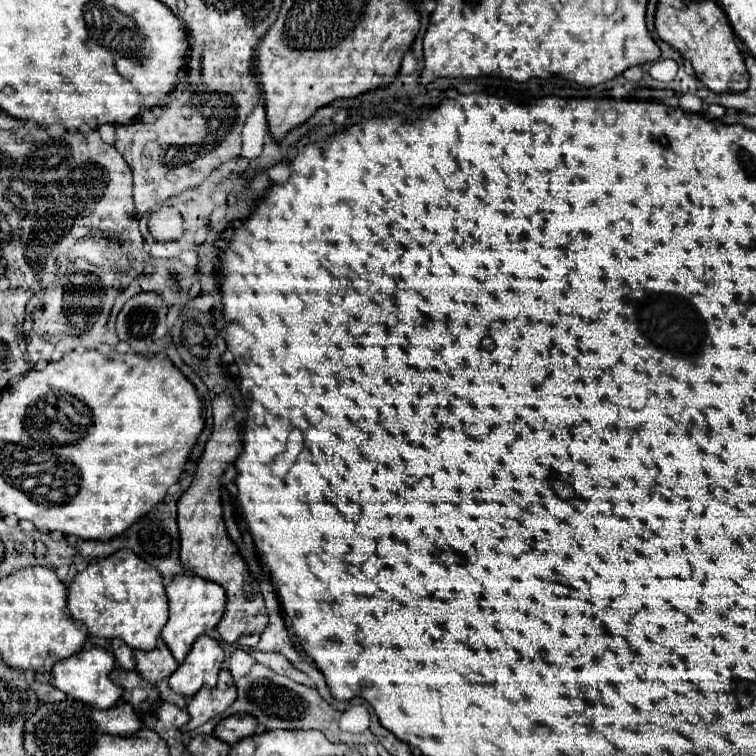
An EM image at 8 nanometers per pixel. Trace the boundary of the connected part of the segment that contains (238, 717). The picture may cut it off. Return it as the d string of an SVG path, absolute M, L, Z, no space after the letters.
M232 714L222 718L214 728L214 736L224 740L226 744L236 744L238 740L252 736L256 732L256 718L252 714Z

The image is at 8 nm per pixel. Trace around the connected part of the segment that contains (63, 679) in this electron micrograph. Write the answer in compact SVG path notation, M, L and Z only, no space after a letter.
M104 648L82 650L62 662L54 664L54 670L52 670L54 686L58 690L62 690L64 694L68 694L76 700L82 700L86 704L92 704L96 708L112 708L122 698L122 686L118 686L116 682L112 682L108 678L112 668L114 668L114 656L110 652L106 652Z

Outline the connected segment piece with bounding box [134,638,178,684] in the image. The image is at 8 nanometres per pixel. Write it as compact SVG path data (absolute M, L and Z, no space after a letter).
M158 638L156 648L150 652L134 650L134 658L136 658L136 668L142 674L142 678L146 678L152 684L170 676L178 668L178 662L174 660L172 652L168 650L162 638Z

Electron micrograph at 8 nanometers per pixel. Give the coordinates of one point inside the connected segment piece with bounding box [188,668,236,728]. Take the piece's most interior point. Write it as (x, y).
(209, 702)

